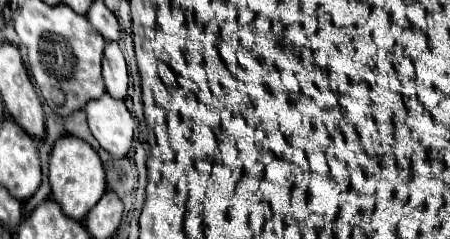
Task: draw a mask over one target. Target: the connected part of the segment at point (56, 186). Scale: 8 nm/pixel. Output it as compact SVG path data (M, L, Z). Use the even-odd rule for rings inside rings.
M61 137L49 157L49 183L51 183L51 197L55 203L61 205L61 211L69 215L71 219L83 221L87 211L101 199L101 195L107 191L105 185L105 171L101 165L99 155L95 149L77 139L77 137Z

